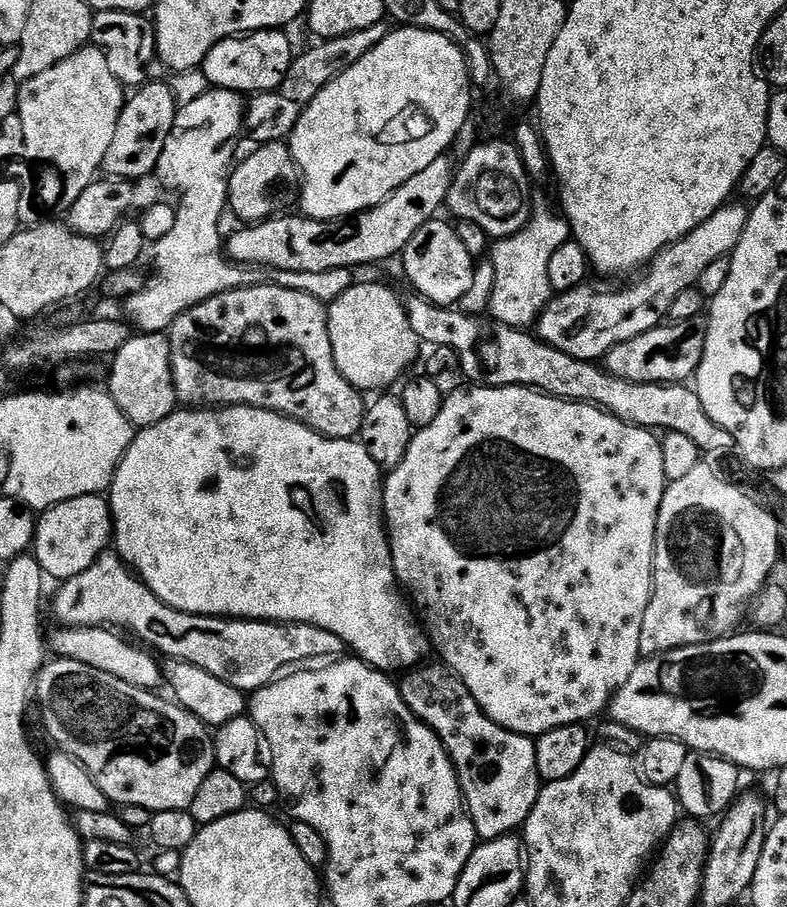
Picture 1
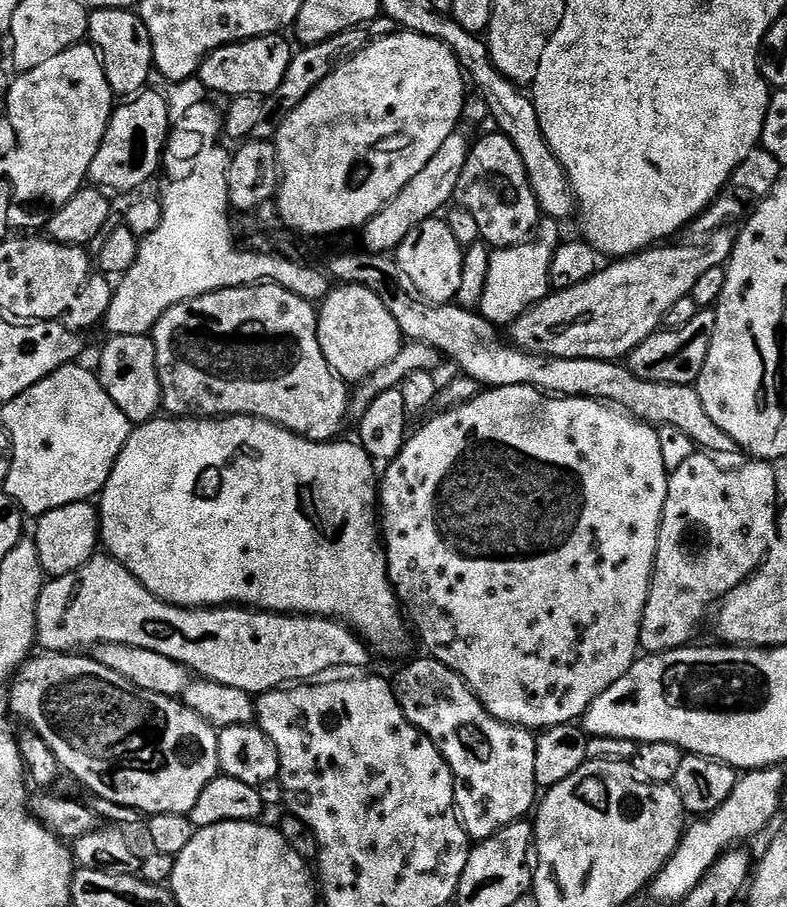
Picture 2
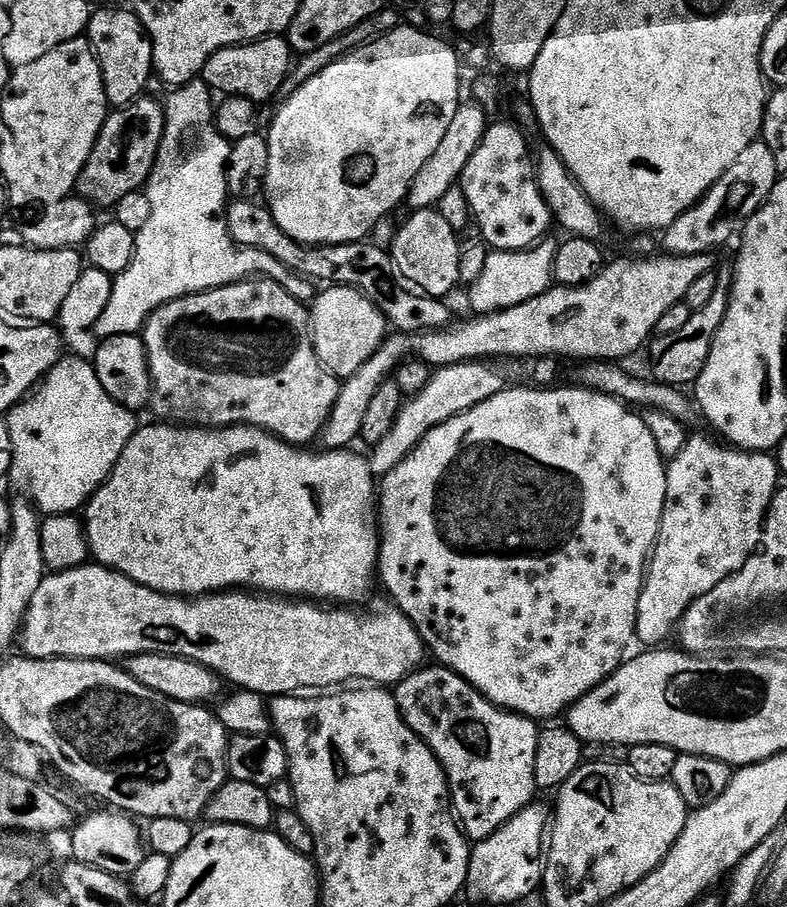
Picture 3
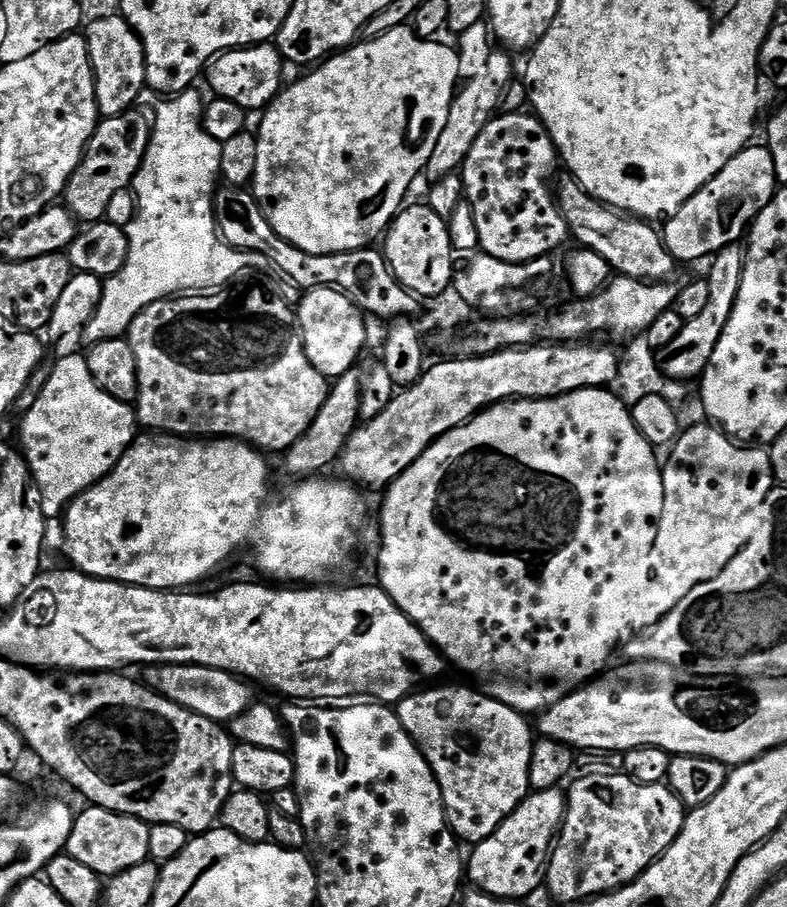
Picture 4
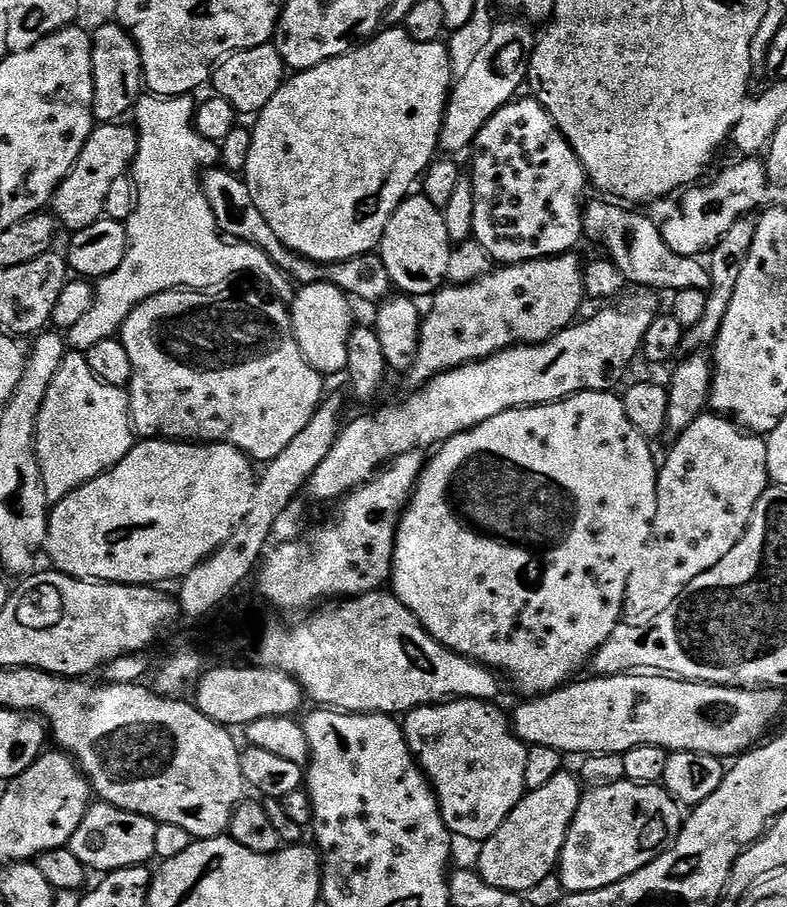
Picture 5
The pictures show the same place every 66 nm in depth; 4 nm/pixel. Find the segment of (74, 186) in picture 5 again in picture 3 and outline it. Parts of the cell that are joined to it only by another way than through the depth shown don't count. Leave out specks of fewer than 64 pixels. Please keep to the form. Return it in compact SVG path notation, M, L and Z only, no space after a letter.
M141 98L109 115L102 126L98 142L78 178L75 191L80 199L100 208L112 208L148 183L156 155L164 137L164 110L159 103Z

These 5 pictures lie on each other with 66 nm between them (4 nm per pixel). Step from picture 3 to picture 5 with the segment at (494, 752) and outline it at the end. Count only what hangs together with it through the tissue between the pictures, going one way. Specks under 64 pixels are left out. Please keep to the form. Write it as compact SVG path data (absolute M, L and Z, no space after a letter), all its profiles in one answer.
M446 700L443 704L427 704L421 708L413 708L412 711L403 713L402 716L404 737L421 770L428 777L428 783L431 784L433 792L436 793L436 801L440 804L444 825L448 827L453 837L459 839L461 836L464 840L476 840L475 842L489 840L494 834L494 830L498 830L498 826L502 826L502 822L506 822L510 810L514 810L514 806L518 806L518 802L526 794L526 758L528 757L529 745L516 737L511 719L507 715L503 716L495 708L496 706L495 703L487 700Z

